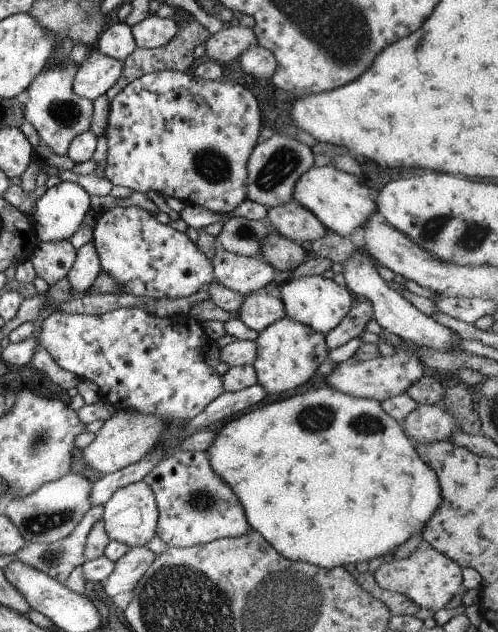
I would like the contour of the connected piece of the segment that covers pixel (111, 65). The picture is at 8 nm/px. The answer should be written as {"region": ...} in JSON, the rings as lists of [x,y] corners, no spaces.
{"region":[[[91,48],[75,73],[72,82],[74,93],[89,100],[98,97],[114,85],[122,68],[122,60],[108,57],[96,48]]]}

